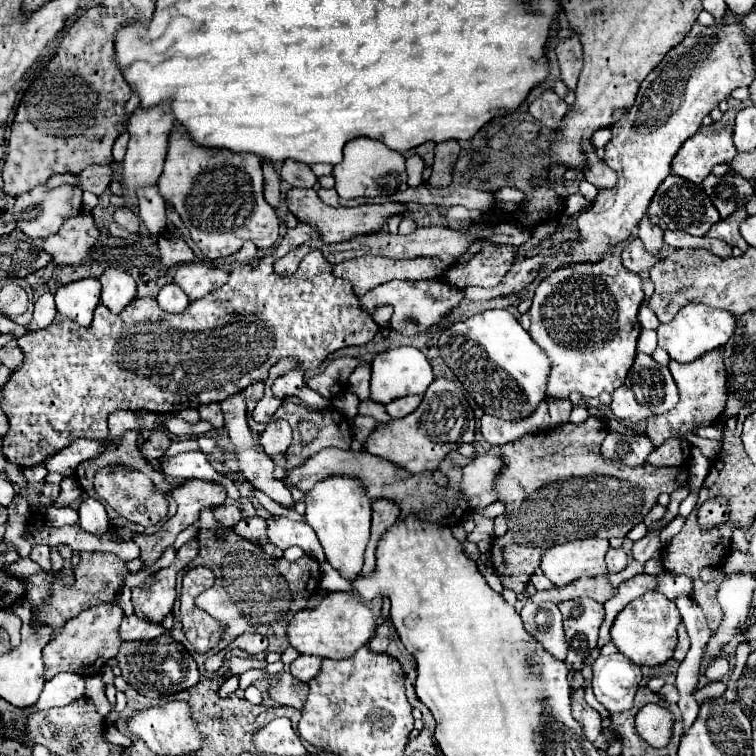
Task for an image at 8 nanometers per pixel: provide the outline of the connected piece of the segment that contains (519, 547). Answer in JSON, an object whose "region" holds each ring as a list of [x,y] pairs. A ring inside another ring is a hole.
{"region":[[[589,417],[581,425],[565,423],[563,427],[547,429],[543,433],[523,435],[517,441],[501,447],[505,467],[497,479],[497,493],[499,501],[507,503],[505,515],[509,519],[509,531],[503,537],[493,539],[491,561],[505,587],[511,587],[515,593],[521,593],[529,583],[533,571],[539,567],[543,551],[555,543],[567,543],[573,539],[587,537],[625,537],[635,525],[645,519],[645,515],[653,509],[661,493],[671,495],[675,489],[687,485],[687,463],[679,467],[653,467],[647,463],[629,467],[621,461],[605,459],[601,455],[601,443],[605,435],[605,425],[597,417]]]}

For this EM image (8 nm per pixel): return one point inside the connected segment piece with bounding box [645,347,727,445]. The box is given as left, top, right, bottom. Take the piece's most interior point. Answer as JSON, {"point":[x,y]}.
{"point":[702,383]}

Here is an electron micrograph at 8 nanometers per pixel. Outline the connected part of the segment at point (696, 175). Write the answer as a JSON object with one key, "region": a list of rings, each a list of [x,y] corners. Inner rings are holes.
{"region":[[[713,129],[709,133],[695,133],[677,151],[671,163],[671,173],[699,185],[715,165],[727,163],[735,155],[737,149],[731,131]]]}

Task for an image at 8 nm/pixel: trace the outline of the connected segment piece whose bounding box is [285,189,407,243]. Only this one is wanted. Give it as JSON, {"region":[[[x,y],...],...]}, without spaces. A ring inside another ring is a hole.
{"region":[[[289,189],[287,197],[285,197],[285,205],[299,221],[305,221],[311,227],[319,227],[325,243],[339,243],[339,241],[347,241],[347,239],[357,237],[357,235],[377,233],[377,231],[383,229],[383,225],[387,225],[389,217],[401,215],[405,211],[405,207],[407,207],[403,203],[361,205],[361,207],[351,207],[351,209],[349,207],[331,207],[331,205],[325,205],[317,197],[315,189]]]}

